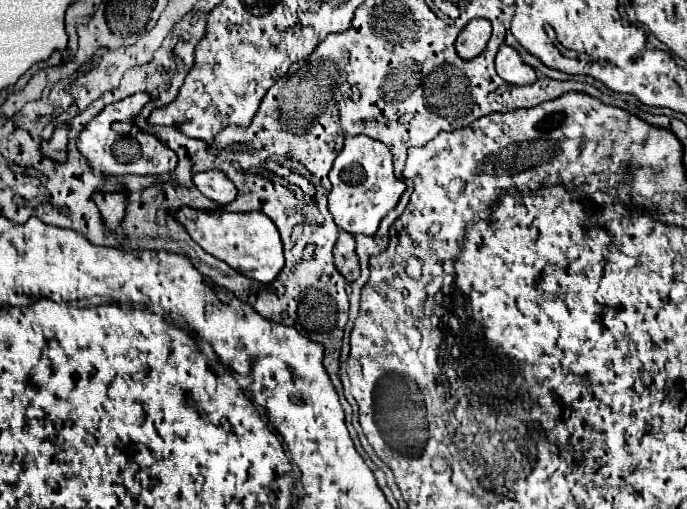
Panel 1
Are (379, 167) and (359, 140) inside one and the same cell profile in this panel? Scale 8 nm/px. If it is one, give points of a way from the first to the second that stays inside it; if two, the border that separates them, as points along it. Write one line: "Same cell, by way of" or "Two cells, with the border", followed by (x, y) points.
Same cell, by way of (369, 156)

